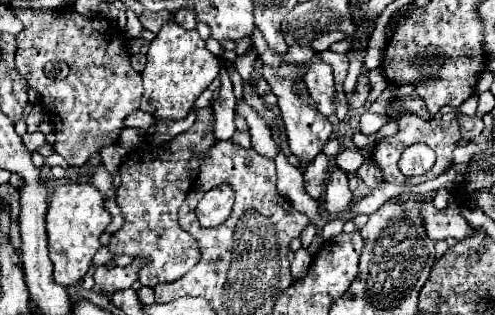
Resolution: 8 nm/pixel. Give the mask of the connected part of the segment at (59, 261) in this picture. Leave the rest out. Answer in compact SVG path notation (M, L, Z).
M66 182L52 194L46 214L48 252L54 266L54 282L62 286L78 284L92 264L92 256L100 248L100 234L110 224L110 214L104 208L104 196L92 184Z

